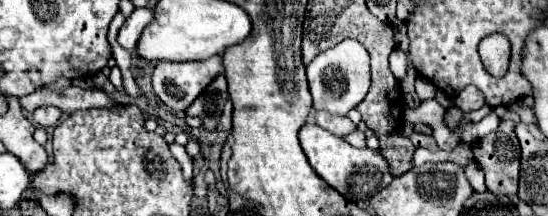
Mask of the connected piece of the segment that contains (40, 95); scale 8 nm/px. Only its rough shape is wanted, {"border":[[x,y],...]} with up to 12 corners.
{"border":[[97,87],[41,89],[21,97],[21,107],[57,105],[77,109],[113,109],[117,103]]}

